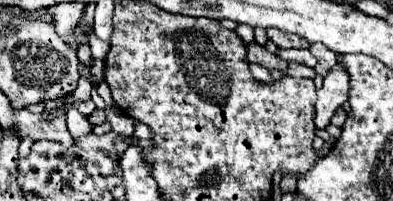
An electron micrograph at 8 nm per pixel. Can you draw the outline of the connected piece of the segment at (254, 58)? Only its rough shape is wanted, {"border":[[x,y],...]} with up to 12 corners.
{"border":[[259,44],[247,46],[251,64],[267,70],[287,70],[287,62],[275,58]]}

